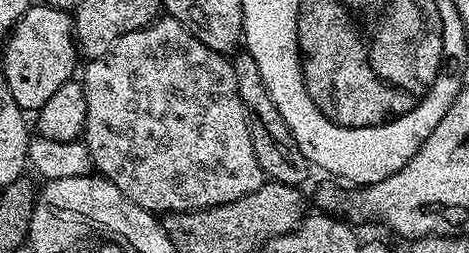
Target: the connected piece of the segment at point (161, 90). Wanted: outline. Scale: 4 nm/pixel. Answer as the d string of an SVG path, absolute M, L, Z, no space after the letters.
M169 16L159 17L149 26L120 36L108 47L105 54L101 54L98 58L91 58L85 64L86 71L80 74L84 100L88 104L84 141L94 161L94 170L112 184L116 184L116 188L120 188L120 192L124 192L128 200L151 212L206 210L210 206L223 206L225 202L231 202L240 196L248 196L262 186L264 175L256 160L256 152L252 148L250 119L246 113L244 100L240 100L231 59L225 54L216 53L200 40L196 40L196 36L192 36L192 32L188 32L177 20Z

